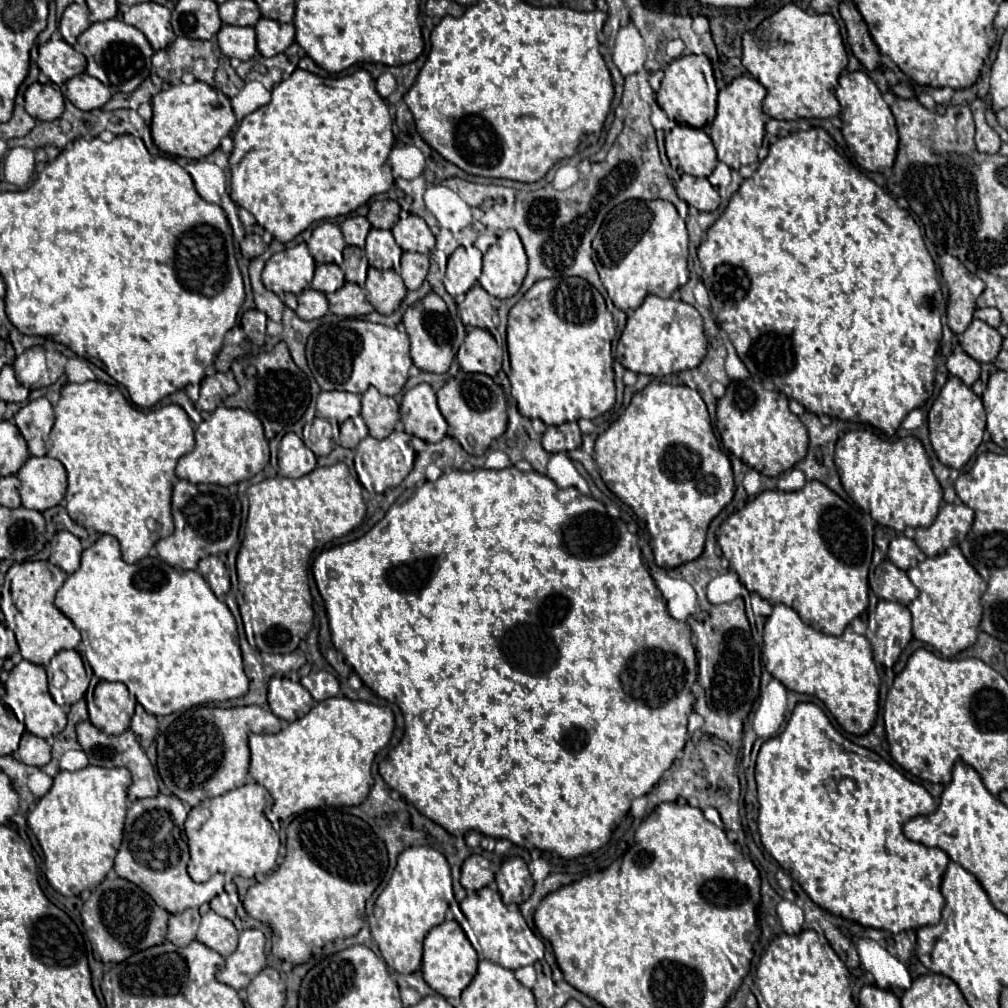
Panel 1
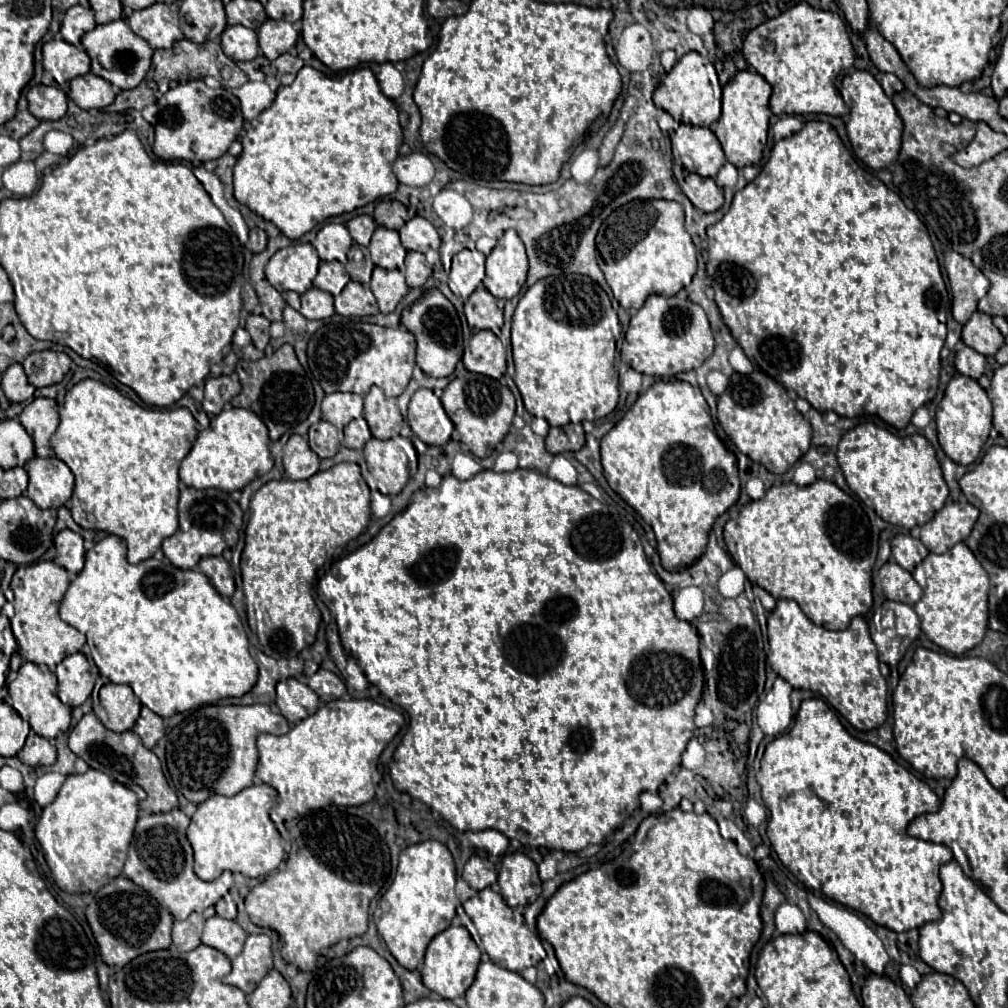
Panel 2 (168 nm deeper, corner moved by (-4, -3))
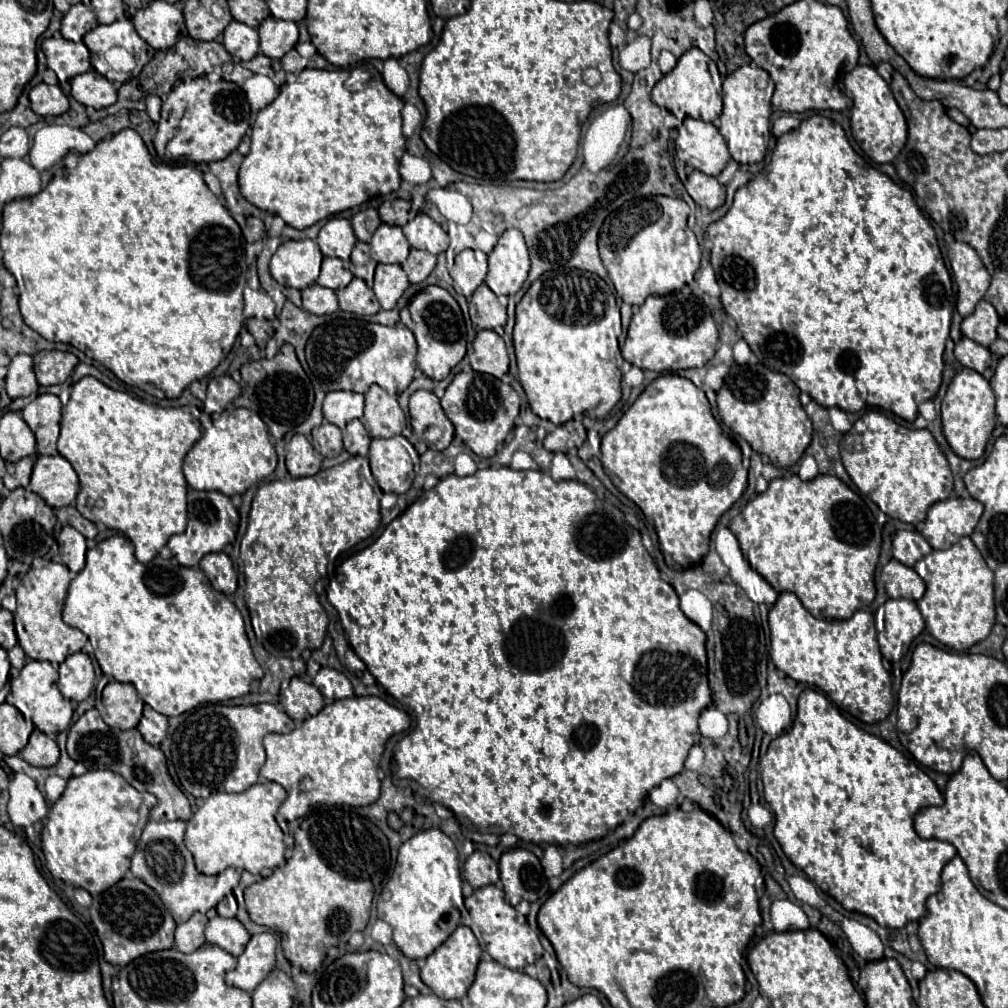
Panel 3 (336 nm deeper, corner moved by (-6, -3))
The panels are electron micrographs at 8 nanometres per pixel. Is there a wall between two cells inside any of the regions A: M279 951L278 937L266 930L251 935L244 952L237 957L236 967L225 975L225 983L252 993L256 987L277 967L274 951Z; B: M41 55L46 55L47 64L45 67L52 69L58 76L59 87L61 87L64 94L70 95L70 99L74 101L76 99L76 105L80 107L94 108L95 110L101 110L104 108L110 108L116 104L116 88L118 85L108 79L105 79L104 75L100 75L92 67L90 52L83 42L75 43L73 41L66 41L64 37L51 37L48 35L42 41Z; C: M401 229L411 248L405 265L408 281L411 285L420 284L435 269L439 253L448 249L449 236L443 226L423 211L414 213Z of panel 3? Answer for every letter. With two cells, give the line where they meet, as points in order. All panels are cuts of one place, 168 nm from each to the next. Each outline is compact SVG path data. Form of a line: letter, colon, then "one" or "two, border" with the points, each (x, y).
A: one
B: two, border (93, 68), (76, 74), (71, 79), (69, 94)
C: two, border (411, 248), (427, 250), (438, 257)

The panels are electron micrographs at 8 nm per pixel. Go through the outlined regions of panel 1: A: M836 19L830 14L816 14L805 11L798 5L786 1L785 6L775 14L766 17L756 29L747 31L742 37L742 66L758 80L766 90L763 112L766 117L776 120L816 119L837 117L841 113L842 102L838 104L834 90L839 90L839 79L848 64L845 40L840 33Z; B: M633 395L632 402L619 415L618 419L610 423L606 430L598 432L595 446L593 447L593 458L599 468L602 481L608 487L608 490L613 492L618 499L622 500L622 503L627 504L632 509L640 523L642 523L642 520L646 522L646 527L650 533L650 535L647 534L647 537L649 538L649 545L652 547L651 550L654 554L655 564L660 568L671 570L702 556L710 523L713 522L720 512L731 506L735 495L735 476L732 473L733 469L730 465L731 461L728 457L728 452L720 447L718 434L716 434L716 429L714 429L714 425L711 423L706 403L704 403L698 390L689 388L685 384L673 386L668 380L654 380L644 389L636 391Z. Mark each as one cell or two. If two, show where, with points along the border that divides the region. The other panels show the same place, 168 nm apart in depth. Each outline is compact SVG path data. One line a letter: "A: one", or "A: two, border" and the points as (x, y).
A: one
B: one

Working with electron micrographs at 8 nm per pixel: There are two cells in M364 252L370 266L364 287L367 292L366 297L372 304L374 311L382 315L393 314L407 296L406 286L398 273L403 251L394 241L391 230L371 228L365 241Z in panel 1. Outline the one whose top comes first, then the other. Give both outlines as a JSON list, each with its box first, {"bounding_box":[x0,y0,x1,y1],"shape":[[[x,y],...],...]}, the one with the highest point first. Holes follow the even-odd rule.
[{"bounding_box":[364,228,403,270],"shape":[[[371,228],[365,241],[364,252],[370,267],[377,270],[400,268],[403,251],[394,241],[391,230]]]},{"bounding_box":[365,267,407,314],"shape":[[[370,267],[365,282],[366,297],[379,314],[393,314],[407,296],[406,286],[395,269],[377,270]]]}]

